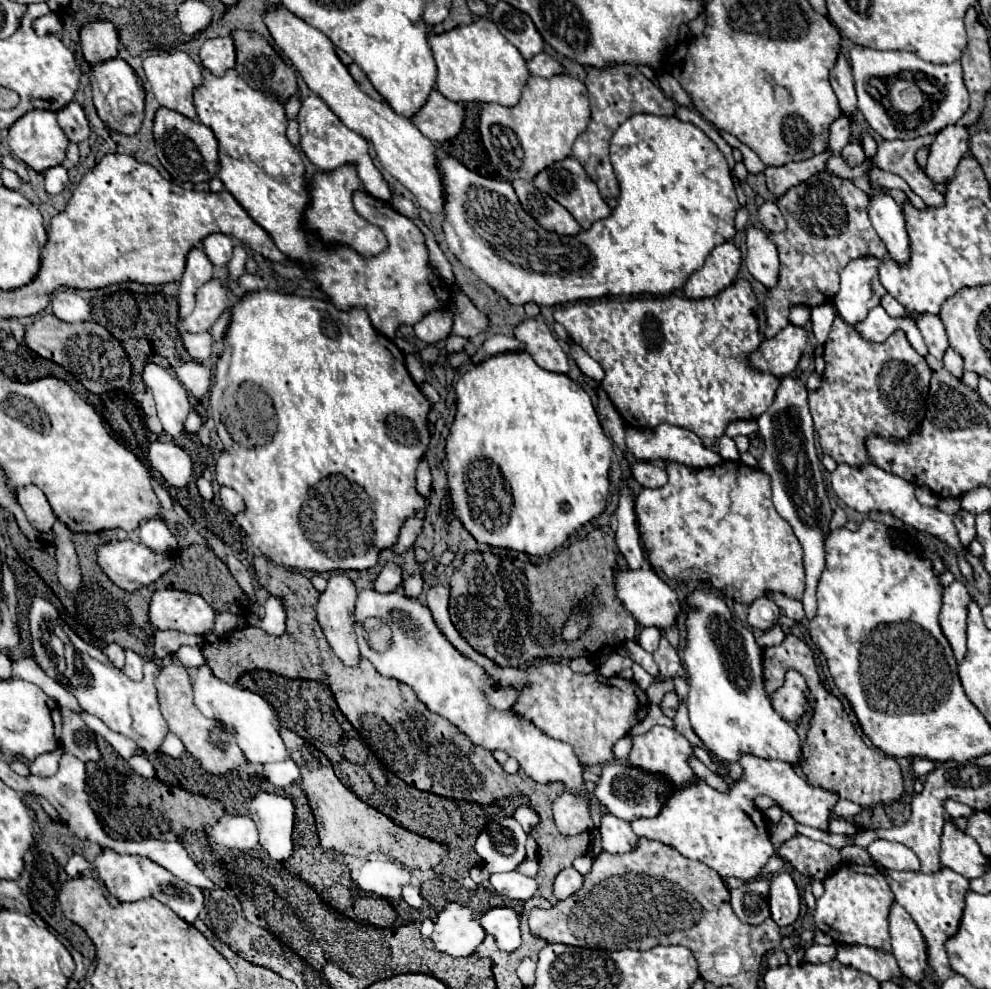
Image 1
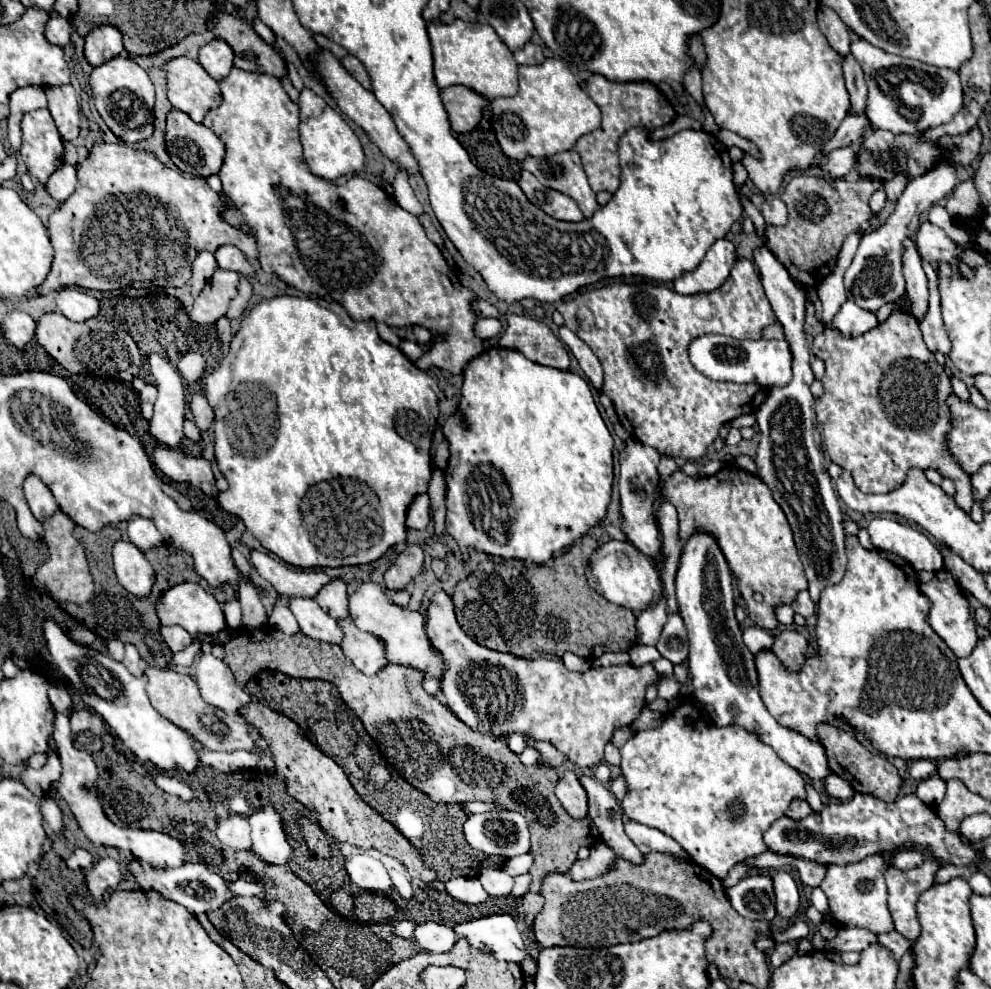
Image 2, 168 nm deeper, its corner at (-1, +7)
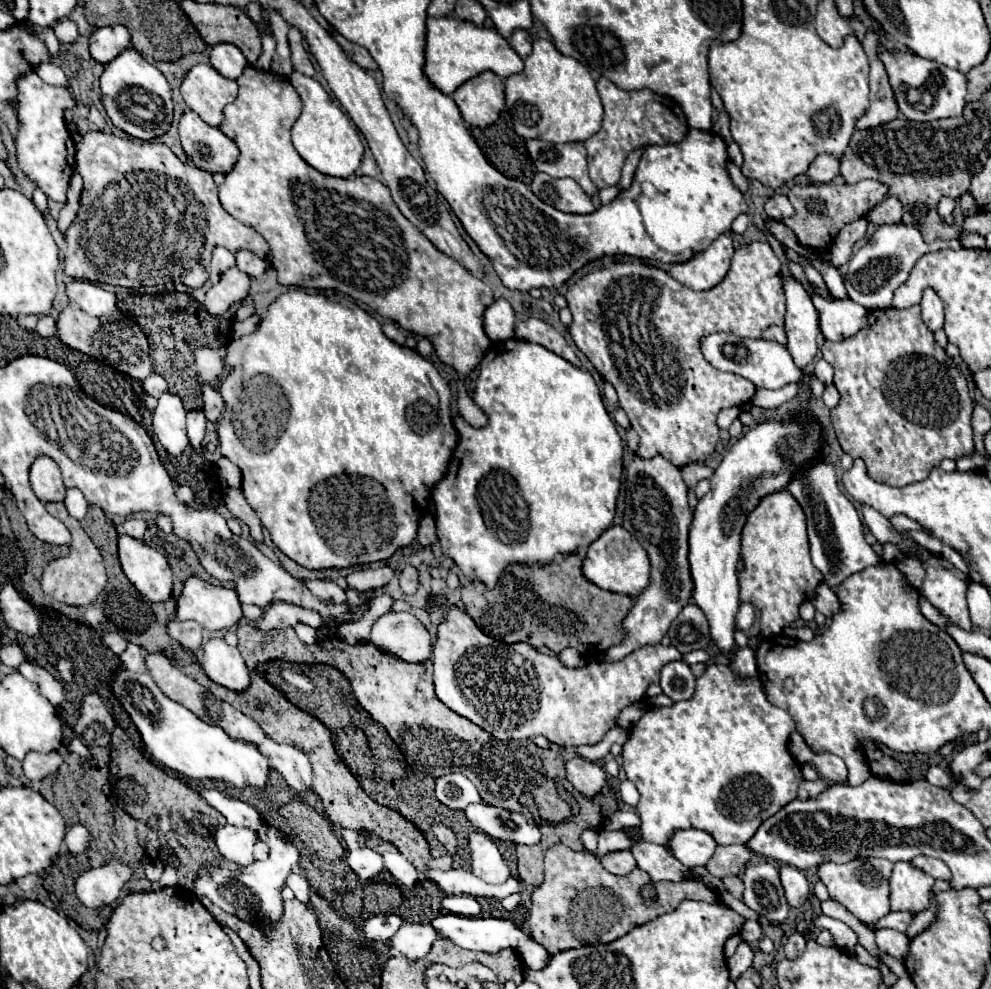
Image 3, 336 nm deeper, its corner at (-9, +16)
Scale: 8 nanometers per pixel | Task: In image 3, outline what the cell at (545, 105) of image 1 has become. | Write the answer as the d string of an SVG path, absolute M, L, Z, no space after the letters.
M550 40L534 42L532 54L524 60L524 72L512 74L506 80L504 94L506 94L506 110L510 114L514 132L524 140L540 138L546 142L578 142L578 140L588 140L588 136L600 130L604 110L590 72L578 60L558 52L558 48Z

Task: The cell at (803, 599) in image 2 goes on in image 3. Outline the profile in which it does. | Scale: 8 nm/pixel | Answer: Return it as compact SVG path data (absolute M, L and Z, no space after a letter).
M822 582L818 588L816 588L816 596L812 598L812 604L818 612L822 612L826 618L830 618L832 614L836 614L840 610L840 602L838 602L838 596Z

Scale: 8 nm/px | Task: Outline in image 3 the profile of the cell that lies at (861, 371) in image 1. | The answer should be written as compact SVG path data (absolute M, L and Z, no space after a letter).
M920 306L870 312L866 328L840 342L826 340L822 344L822 356L834 368L834 386L840 392L838 406L830 410L836 438L846 454L866 462L872 480L888 486L906 486L926 480L930 470L940 466L944 458L960 460L974 454L970 426L974 400L968 394L968 382L922 322Z

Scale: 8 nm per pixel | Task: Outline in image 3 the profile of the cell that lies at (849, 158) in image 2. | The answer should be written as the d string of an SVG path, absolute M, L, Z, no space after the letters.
M820 154L810 164L806 174L812 182L832 182L836 176L840 176L840 158L834 154Z

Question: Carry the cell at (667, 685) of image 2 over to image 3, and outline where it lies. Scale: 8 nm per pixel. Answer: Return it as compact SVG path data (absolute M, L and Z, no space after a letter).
M670 662L662 668L660 686L662 686L662 692L666 696L670 696L674 702L688 700L688 698L692 698L692 692L696 686L696 676L690 672L688 664Z

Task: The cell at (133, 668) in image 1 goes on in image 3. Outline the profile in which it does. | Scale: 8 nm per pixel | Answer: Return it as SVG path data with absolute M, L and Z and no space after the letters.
M128 644L126 652L120 654L120 660L122 660L122 664L124 664L128 670L132 670L132 672L144 672L144 670L146 670L146 664L144 664L144 656L146 656L146 654L148 654L148 652L146 652L142 646L138 646L138 644Z

